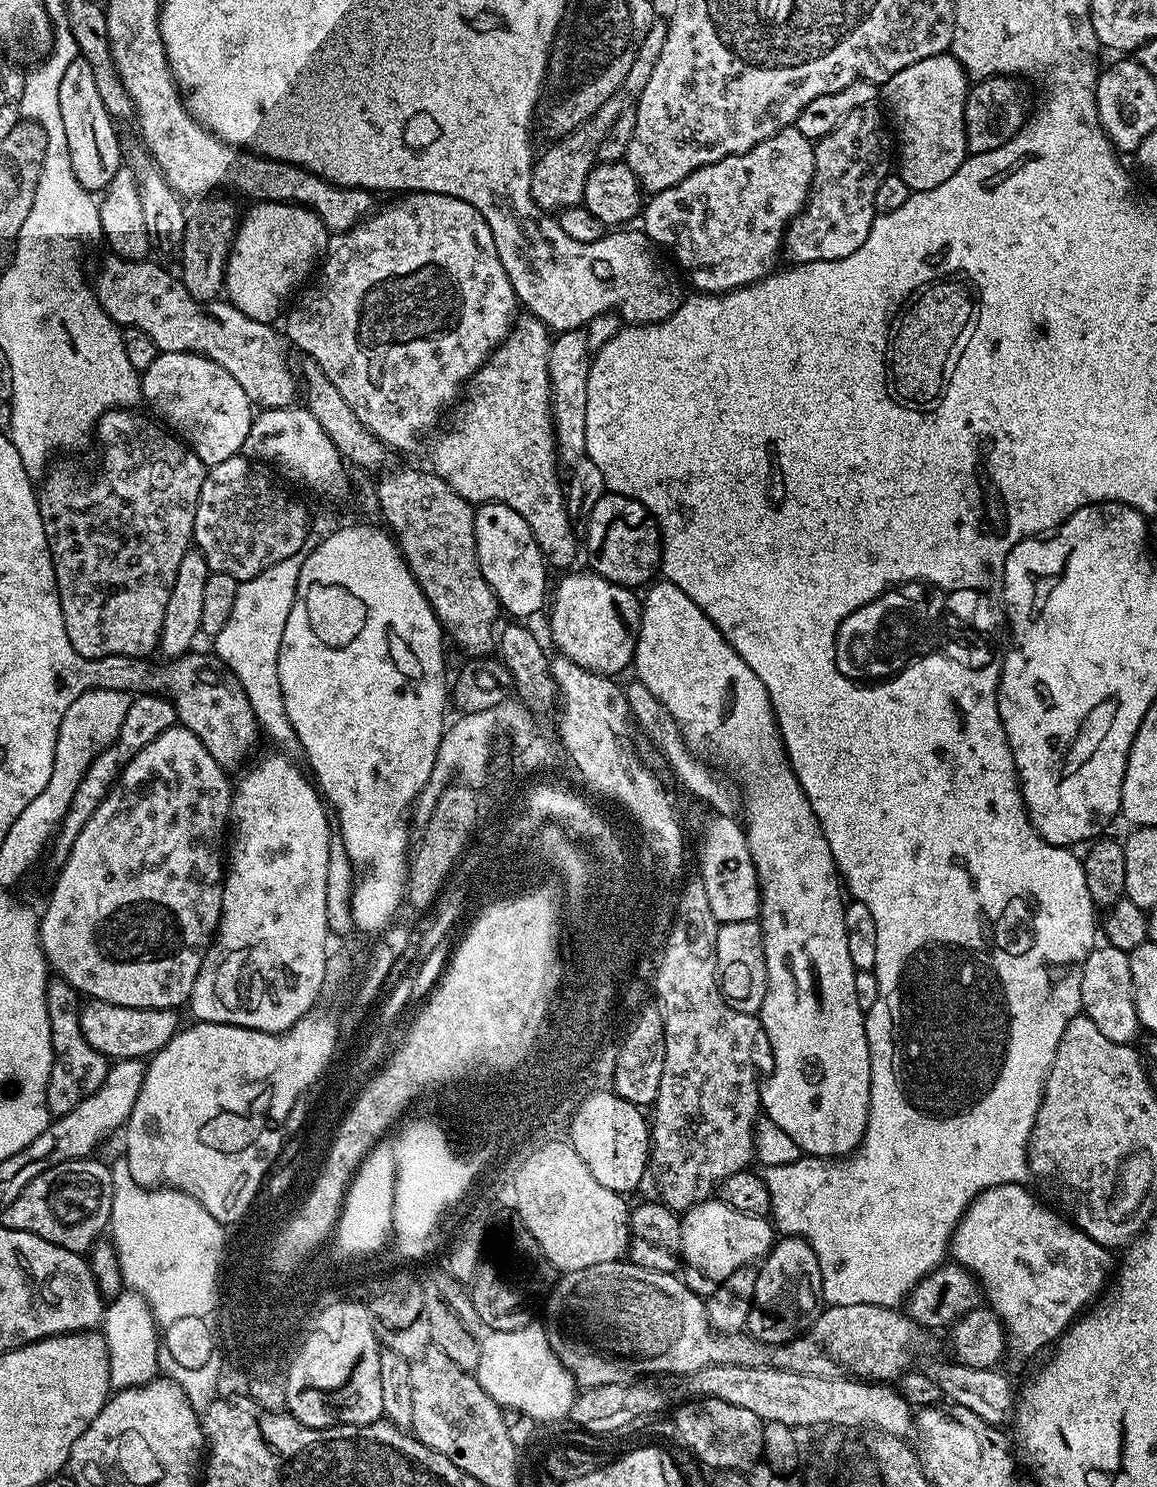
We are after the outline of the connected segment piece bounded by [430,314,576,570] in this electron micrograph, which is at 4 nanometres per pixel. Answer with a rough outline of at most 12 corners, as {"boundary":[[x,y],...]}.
{"boundary":[[524,314],[468,381],[430,468],[575,565],[550,330]]}

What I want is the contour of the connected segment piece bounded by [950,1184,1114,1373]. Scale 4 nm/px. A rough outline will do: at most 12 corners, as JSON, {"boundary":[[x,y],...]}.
{"boundary":[[1024,1184],[980,1192],[950,1256],[1016,1372],[1099,1297],[1114,1256]]}

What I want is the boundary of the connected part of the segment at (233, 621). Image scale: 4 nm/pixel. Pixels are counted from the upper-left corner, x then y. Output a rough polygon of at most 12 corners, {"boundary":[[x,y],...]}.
{"boundary":[[320,542],[239,581],[214,655],[238,678],[263,733],[304,747],[278,682],[298,574]]}

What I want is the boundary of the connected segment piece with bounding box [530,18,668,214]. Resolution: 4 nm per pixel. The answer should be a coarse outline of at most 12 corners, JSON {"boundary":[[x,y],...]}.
{"boundary":[[653,19],[623,90],[533,163],[532,197],[559,214],[583,205],[610,126],[639,100],[666,42]]}

